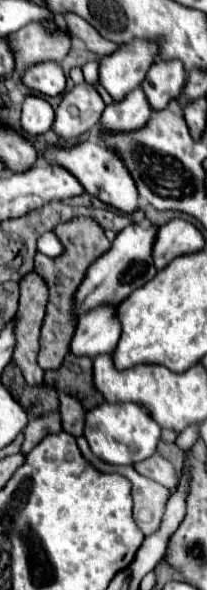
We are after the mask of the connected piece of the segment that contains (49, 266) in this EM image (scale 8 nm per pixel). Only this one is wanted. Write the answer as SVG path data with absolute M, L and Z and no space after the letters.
M76 216L74 220L68 220L66 224L58 224L54 232L64 244L66 252L58 258L48 258L42 252L36 252L34 256L34 270L46 280L50 288L48 310L46 310L46 318L42 324L42 336L40 336L40 366L44 370L58 370L64 356L68 354L68 346L70 346L74 328L78 324L78 318L72 312L74 292L78 290L78 284L82 284L86 276L88 264L94 262L98 256L102 256L110 248L110 242L104 236L104 230L100 228L100 224L86 216Z

